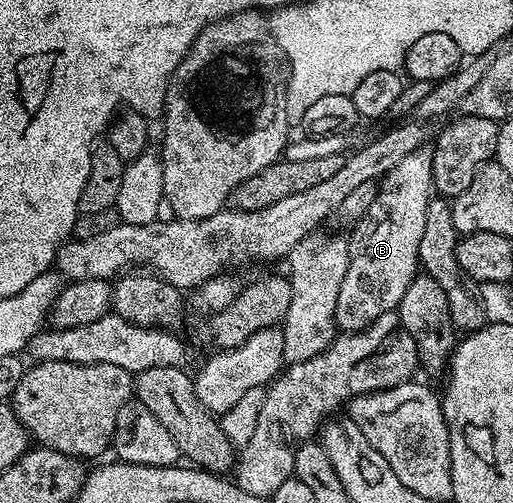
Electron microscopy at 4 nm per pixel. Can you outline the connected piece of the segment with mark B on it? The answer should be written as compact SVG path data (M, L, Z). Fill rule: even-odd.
M430 144L422 145L417 151L405 155L393 171L389 171L378 182L377 199L365 211L363 216L354 222L355 230L349 233L349 271L345 271L345 279L341 283L341 295L337 295L336 326L342 332L356 333L367 329L381 315L398 310L401 299L420 272L419 252L421 251L421 235L425 231L425 211L429 211L429 203L433 196L433 155L434 148Z

